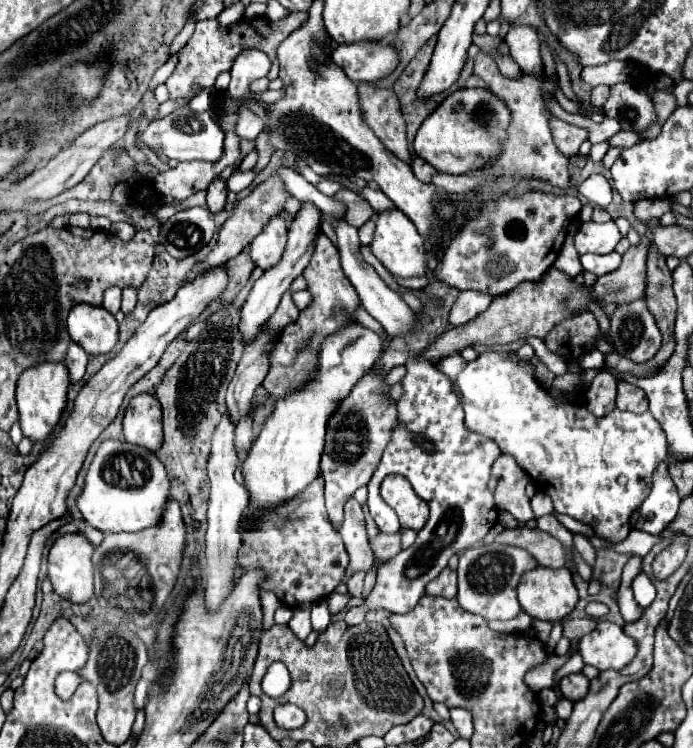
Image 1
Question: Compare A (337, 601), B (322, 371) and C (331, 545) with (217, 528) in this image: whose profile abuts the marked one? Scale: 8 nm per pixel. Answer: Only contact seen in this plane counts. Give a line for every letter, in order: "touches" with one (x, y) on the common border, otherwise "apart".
A: apart
B: touches (248, 497)
C: touches (238, 549)

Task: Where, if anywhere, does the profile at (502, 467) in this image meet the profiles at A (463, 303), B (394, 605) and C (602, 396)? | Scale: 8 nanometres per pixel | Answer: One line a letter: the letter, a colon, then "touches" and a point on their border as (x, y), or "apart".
A: apart
B: touches (493, 464)
C: apart

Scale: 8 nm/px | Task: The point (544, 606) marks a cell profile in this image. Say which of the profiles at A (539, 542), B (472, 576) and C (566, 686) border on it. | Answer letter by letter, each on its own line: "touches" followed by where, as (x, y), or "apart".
A: touches (551, 567)
B: touches (517, 586)
C: apart

